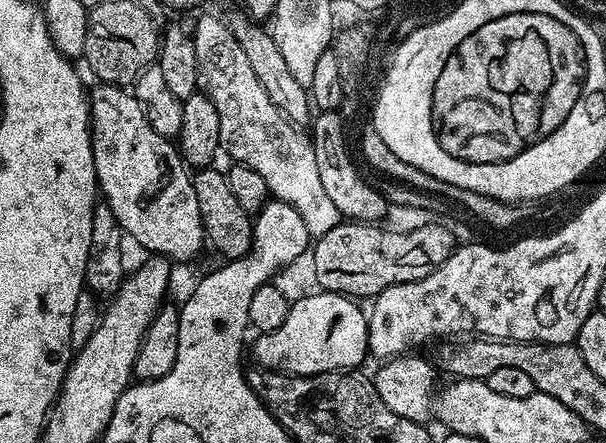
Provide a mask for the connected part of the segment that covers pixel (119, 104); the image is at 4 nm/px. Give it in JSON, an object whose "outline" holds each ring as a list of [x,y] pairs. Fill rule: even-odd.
{"outline":[[[98,83],[96,87],[89,92],[89,118],[97,185],[105,203],[111,206],[122,231],[148,253],[162,255],[175,262],[189,260],[196,255],[197,258],[202,253],[202,246],[205,246],[205,228],[202,226],[191,172],[181,158],[178,145],[170,137],[159,135],[151,122],[147,122],[145,107],[132,91],[116,84]]]}

